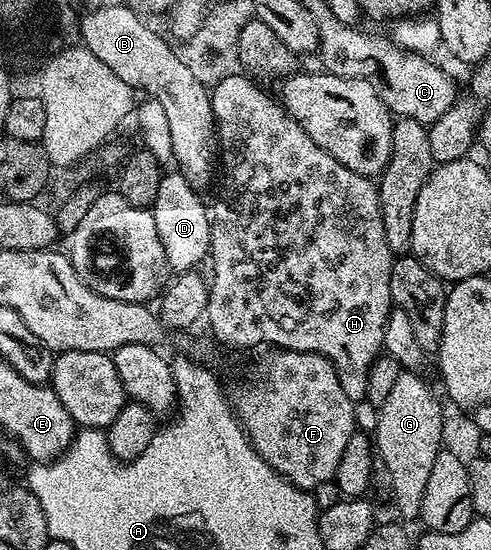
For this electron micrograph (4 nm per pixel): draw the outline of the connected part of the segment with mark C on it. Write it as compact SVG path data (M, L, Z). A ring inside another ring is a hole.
M318 20L318 42L321 67L330 74L349 74L354 78L372 78L374 89L382 97L383 104L399 117L432 125L440 114L453 106L456 99L454 84L442 68L429 64L423 55L403 51L401 48L373 40L362 32L345 28L338 20Z

